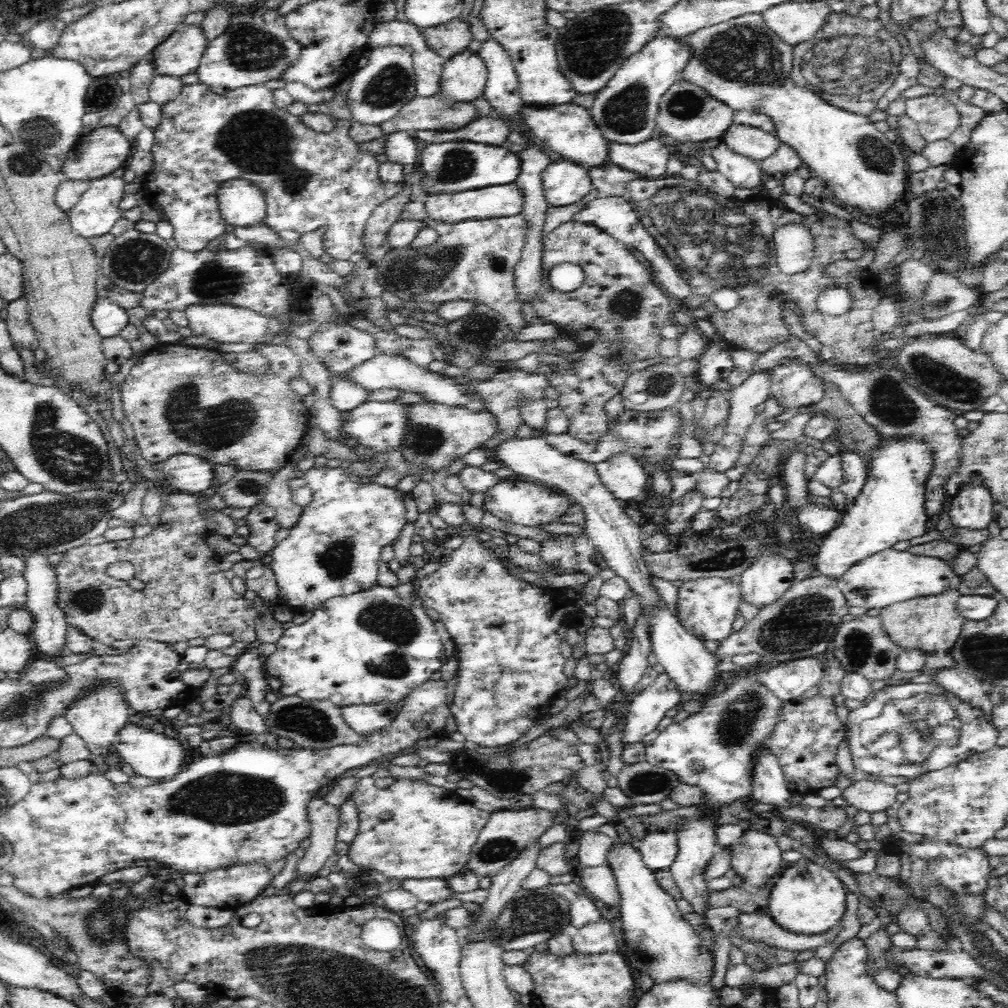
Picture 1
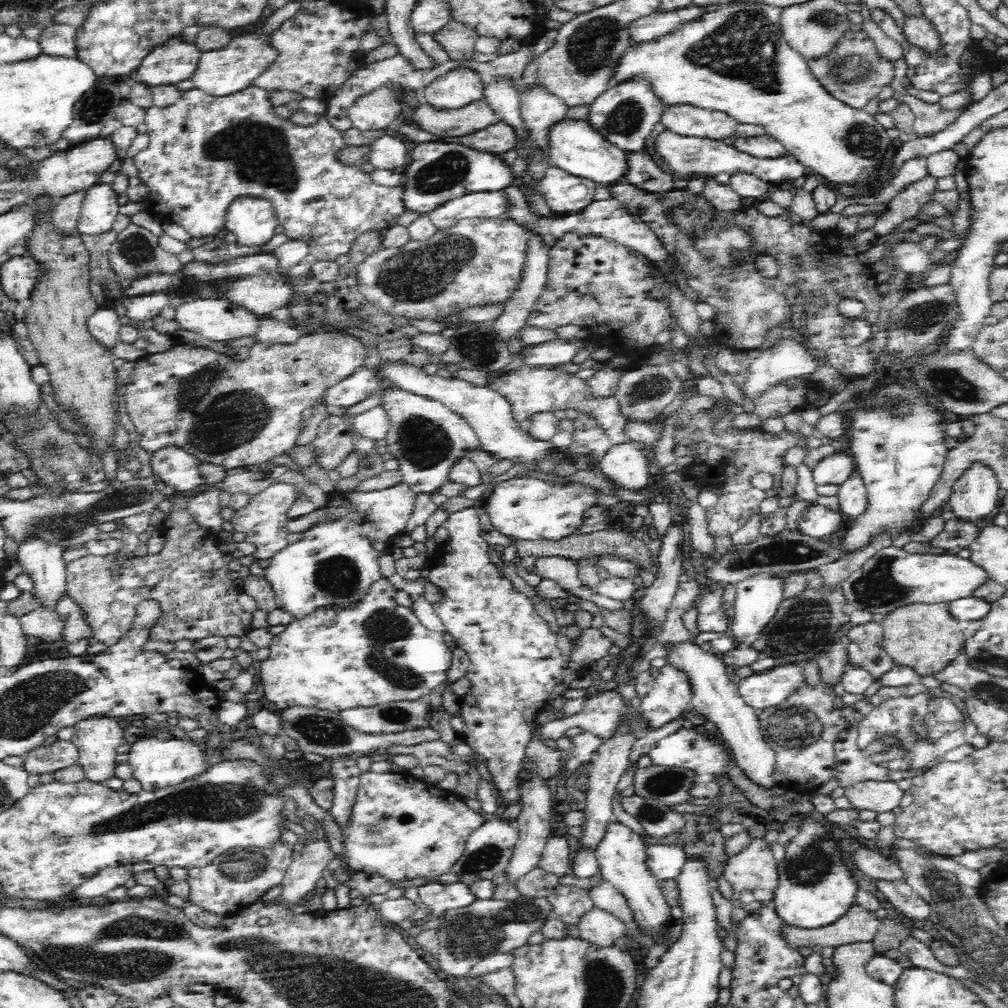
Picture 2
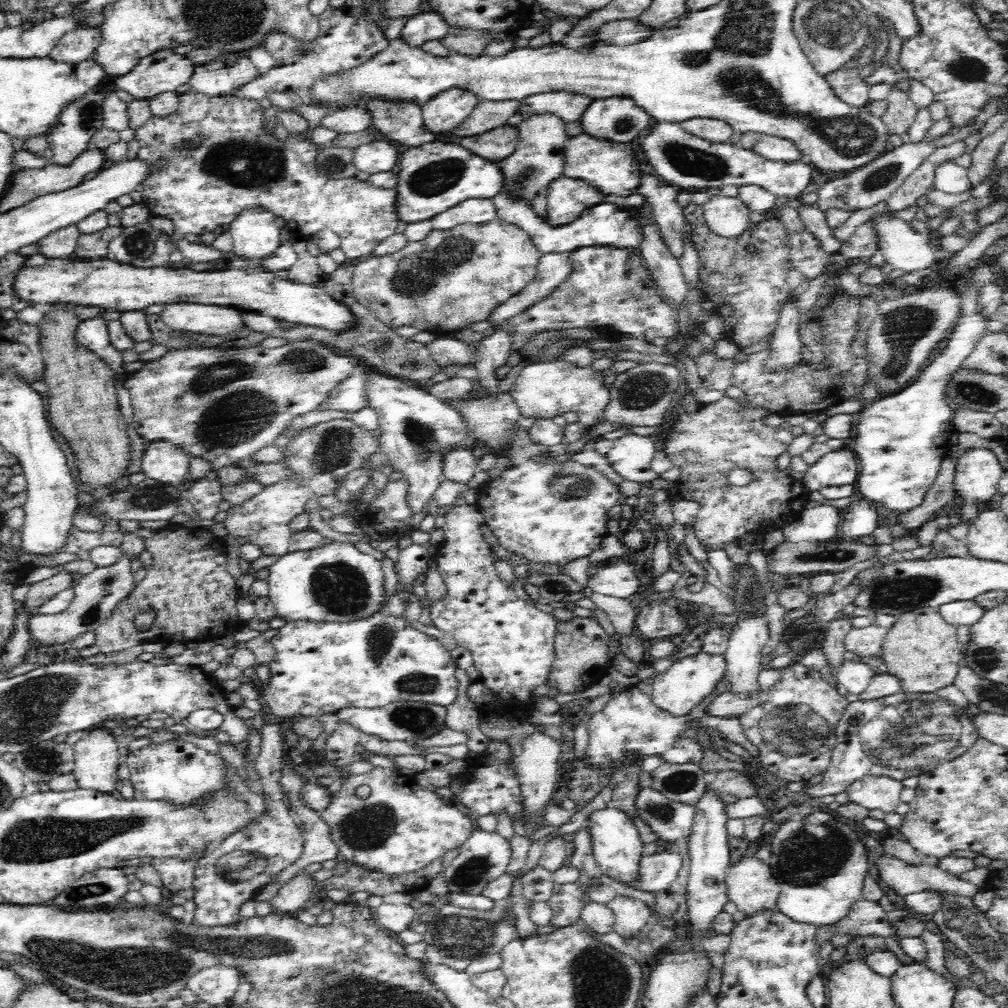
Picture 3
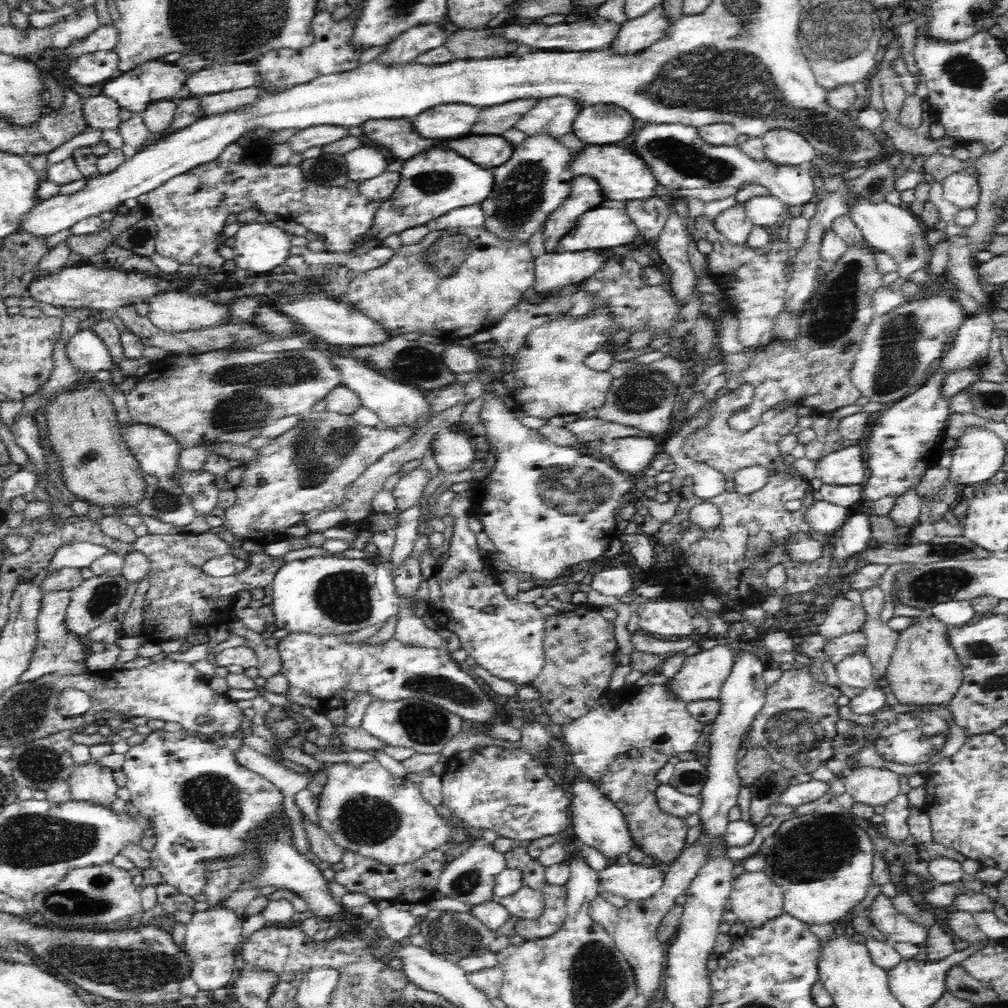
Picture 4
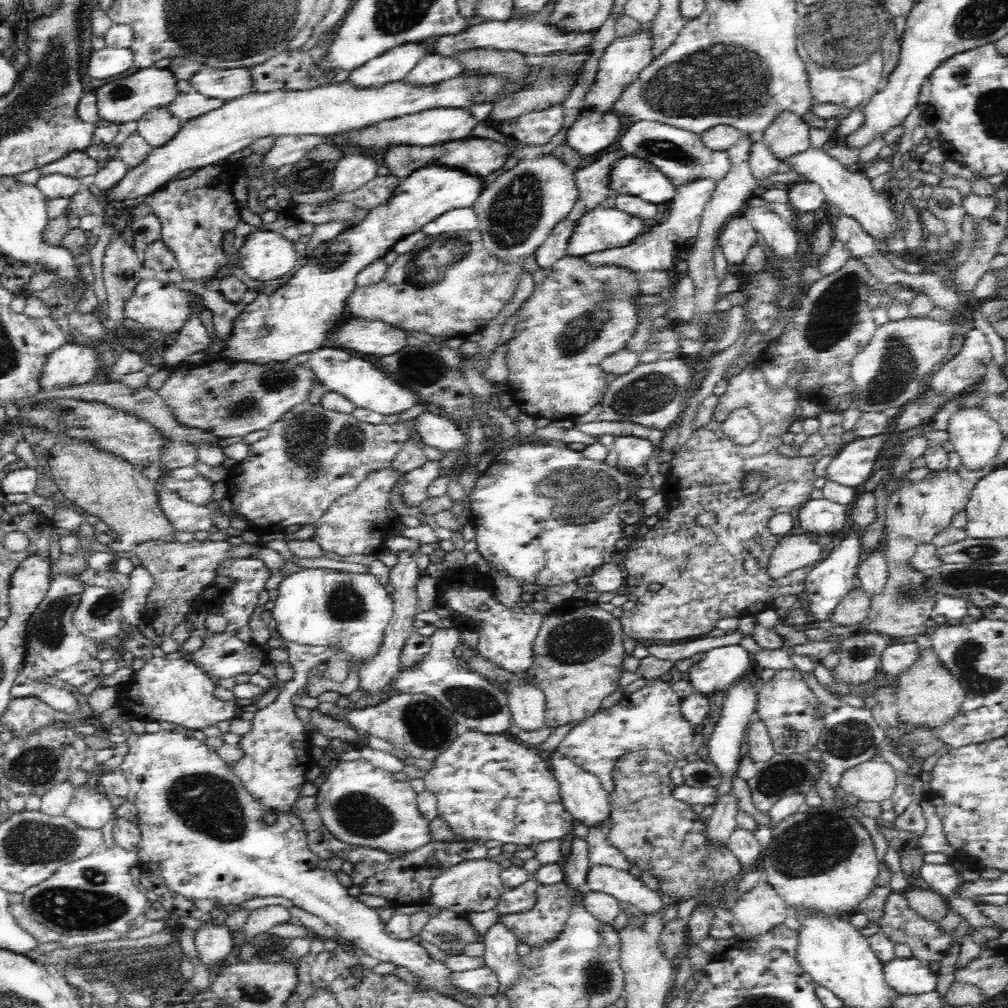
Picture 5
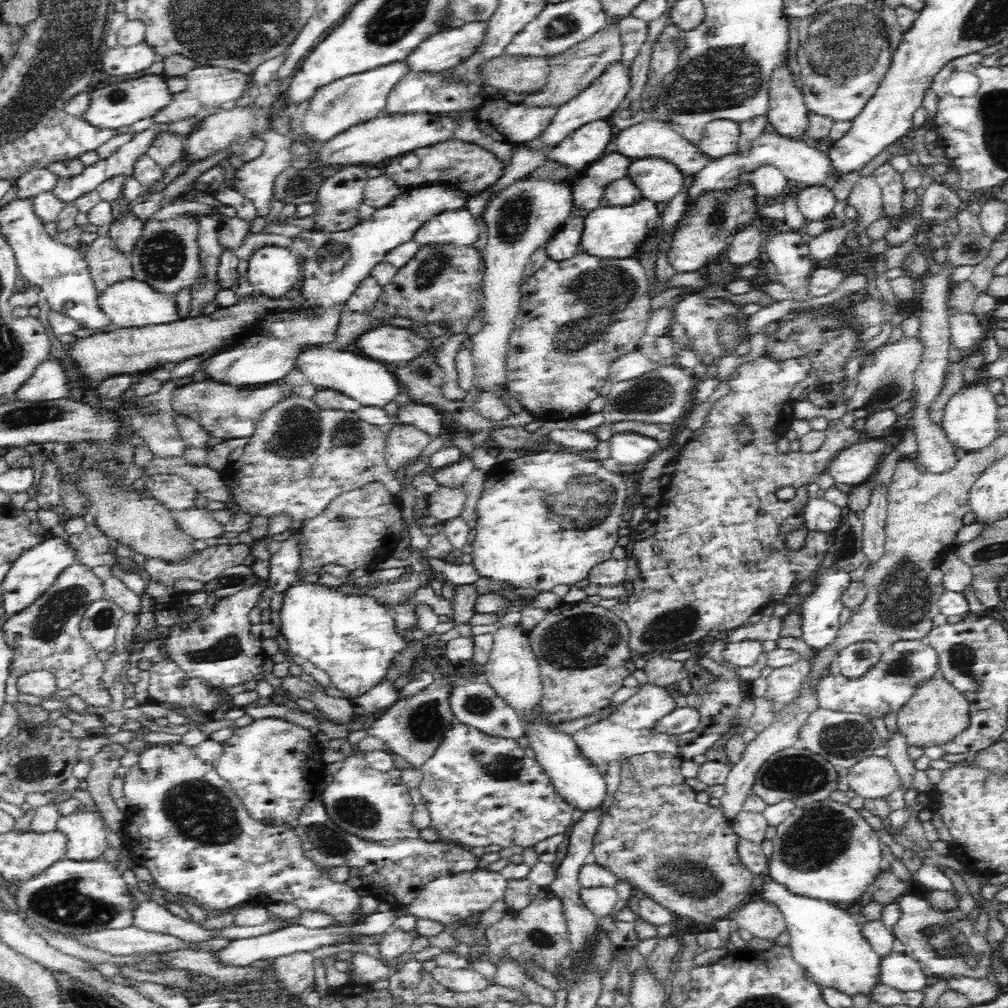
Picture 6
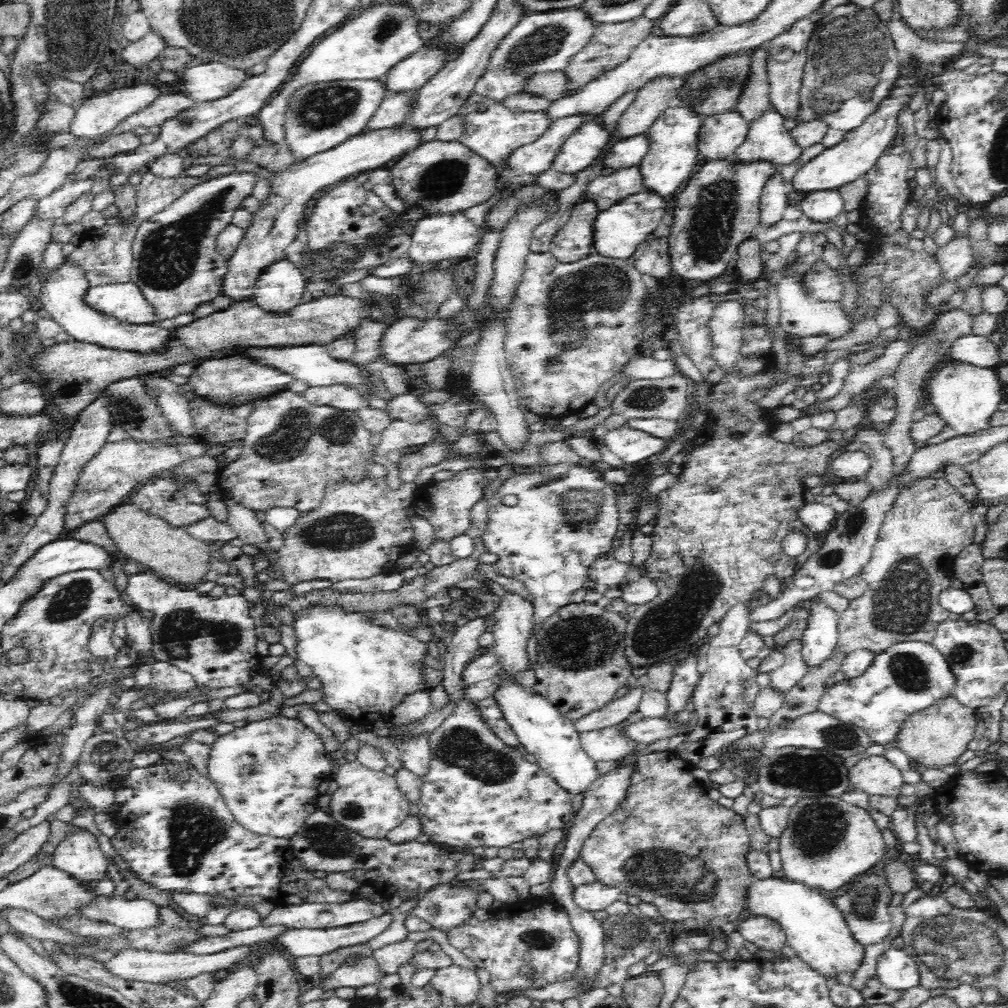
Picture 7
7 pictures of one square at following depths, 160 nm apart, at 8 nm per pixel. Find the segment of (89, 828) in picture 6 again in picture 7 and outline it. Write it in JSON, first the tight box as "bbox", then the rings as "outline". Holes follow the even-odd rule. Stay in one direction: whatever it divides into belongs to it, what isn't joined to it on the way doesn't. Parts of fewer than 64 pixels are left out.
{"bbox":[51,828,107,887],"outline":[[[85,828],[74,834],[68,834],[53,851],[51,864],[58,870],[63,870],[82,887],[96,887],[106,875],[107,859],[104,857],[98,840],[94,834]]]}

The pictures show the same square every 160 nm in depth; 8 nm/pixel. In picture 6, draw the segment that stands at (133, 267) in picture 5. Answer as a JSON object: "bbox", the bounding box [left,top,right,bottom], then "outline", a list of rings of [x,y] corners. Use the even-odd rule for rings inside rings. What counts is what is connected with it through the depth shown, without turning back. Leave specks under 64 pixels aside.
{"bbox":[109,204,143,254],"outline":[[[132,204],[122,207],[122,216],[118,216],[109,225],[109,235],[114,245],[129,254],[136,241],[140,238],[143,220],[132,212]]]}

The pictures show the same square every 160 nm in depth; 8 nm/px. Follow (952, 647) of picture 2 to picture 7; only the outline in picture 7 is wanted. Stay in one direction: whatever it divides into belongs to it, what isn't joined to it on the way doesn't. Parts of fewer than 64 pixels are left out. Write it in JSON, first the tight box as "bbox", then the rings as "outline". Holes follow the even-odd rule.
{"bbox":[897,696,976,770],"outline":[[[952,696],[919,713],[910,714],[897,736],[897,747],[910,761],[918,764],[919,770],[942,770],[946,766],[952,767],[952,764],[958,762],[956,758],[966,752],[968,742],[974,738],[976,724],[976,717],[971,709]]]}

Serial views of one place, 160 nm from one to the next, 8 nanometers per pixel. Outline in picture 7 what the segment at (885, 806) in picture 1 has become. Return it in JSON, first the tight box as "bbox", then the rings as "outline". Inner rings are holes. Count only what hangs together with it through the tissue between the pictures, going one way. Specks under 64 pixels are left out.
{"bbox":[849,756,904,796],"outline":[[[868,756],[849,770],[851,790],[872,795],[900,796],[904,784],[900,770],[884,756]]]}

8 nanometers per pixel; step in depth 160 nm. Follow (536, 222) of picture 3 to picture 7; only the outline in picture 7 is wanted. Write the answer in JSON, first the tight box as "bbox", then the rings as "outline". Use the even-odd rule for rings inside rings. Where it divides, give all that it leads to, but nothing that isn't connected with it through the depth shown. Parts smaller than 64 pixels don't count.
{"bbox":[595,189,668,260],"outline":[[[652,189],[629,194],[617,200],[608,209],[598,214],[595,222],[595,250],[605,257],[625,260],[632,256],[636,247],[660,224],[660,219],[668,210],[664,196]]]}

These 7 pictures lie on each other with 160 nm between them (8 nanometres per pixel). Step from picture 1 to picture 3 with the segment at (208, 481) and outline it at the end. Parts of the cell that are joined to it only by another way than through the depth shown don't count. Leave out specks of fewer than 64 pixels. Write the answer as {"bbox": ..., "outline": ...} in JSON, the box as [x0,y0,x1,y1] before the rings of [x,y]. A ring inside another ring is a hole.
{"bbox":[141,440,190,488],"outline":[[[164,440],[148,441],[142,452],[141,471],[148,478],[185,488],[190,456],[180,447]]]}

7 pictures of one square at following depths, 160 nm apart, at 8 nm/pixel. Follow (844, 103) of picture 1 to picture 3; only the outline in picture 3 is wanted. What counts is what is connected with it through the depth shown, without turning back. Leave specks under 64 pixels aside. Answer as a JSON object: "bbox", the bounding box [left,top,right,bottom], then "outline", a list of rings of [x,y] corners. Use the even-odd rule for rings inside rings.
{"bbox":[825,54,870,108],"outline":[[[860,54],[848,63],[846,68],[830,74],[825,79],[842,102],[856,108],[867,106],[870,89],[869,84],[859,77],[858,58],[860,58]]]}

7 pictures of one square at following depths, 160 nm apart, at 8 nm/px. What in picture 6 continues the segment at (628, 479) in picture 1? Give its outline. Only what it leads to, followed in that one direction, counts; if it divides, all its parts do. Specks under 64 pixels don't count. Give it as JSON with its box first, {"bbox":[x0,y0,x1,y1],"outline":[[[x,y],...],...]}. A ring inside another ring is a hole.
{"bbox":[608,432,664,466],"outline":[[[612,432],[608,443],[610,458],[621,466],[647,462],[664,446],[655,438],[635,432]]]}

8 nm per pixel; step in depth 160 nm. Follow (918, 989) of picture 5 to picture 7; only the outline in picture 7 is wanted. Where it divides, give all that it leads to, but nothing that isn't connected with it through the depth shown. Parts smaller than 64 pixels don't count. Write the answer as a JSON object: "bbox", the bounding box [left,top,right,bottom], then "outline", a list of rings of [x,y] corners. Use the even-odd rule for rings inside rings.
{"bbox":[876,948,919,990],"outline":[[[903,948],[886,949],[877,956],[876,976],[880,982],[892,990],[904,990],[919,985],[919,968]]]}

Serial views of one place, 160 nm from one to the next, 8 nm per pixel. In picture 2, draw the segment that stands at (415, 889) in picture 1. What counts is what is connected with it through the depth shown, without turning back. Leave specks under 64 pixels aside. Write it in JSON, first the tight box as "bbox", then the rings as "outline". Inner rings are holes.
{"bbox":[418,881,477,915],"outline":[[[433,881],[418,887],[418,893],[420,901],[438,915],[446,910],[468,907],[477,900],[468,886],[458,882],[440,884]]]}

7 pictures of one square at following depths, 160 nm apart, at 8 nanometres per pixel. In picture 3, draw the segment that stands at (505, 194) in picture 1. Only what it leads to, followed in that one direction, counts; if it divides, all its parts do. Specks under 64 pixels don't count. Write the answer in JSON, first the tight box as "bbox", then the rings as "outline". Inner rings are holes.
{"bbox":[430,198,497,230],"outline":[[[473,198],[436,215],[430,221],[433,230],[450,230],[458,224],[480,226],[495,220],[496,216],[497,210],[492,199]]]}

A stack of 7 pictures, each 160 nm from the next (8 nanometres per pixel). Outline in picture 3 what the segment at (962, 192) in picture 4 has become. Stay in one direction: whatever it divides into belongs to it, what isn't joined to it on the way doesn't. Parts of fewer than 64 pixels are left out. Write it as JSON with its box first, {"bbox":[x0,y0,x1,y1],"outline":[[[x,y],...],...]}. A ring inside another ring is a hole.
{"bbox":[933,160,975,194],"outline":[[[948,160],[936,166],[933,187],[946,194],[962,194],[974,187],[975,183],[967,175],[967,169]]]}

